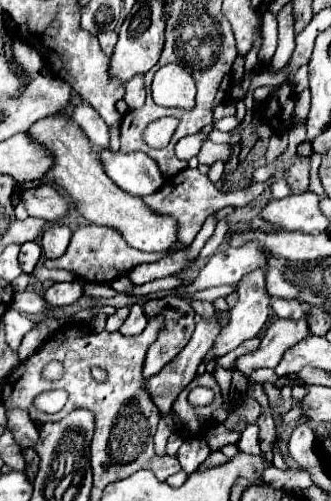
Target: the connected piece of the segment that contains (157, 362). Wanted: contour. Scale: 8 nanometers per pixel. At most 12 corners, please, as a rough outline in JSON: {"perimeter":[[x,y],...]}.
{"perimeter":[[165,296],[143,304],[165,326],[147,350],[145,378],[169,364],[195,330],[189,300]]}

